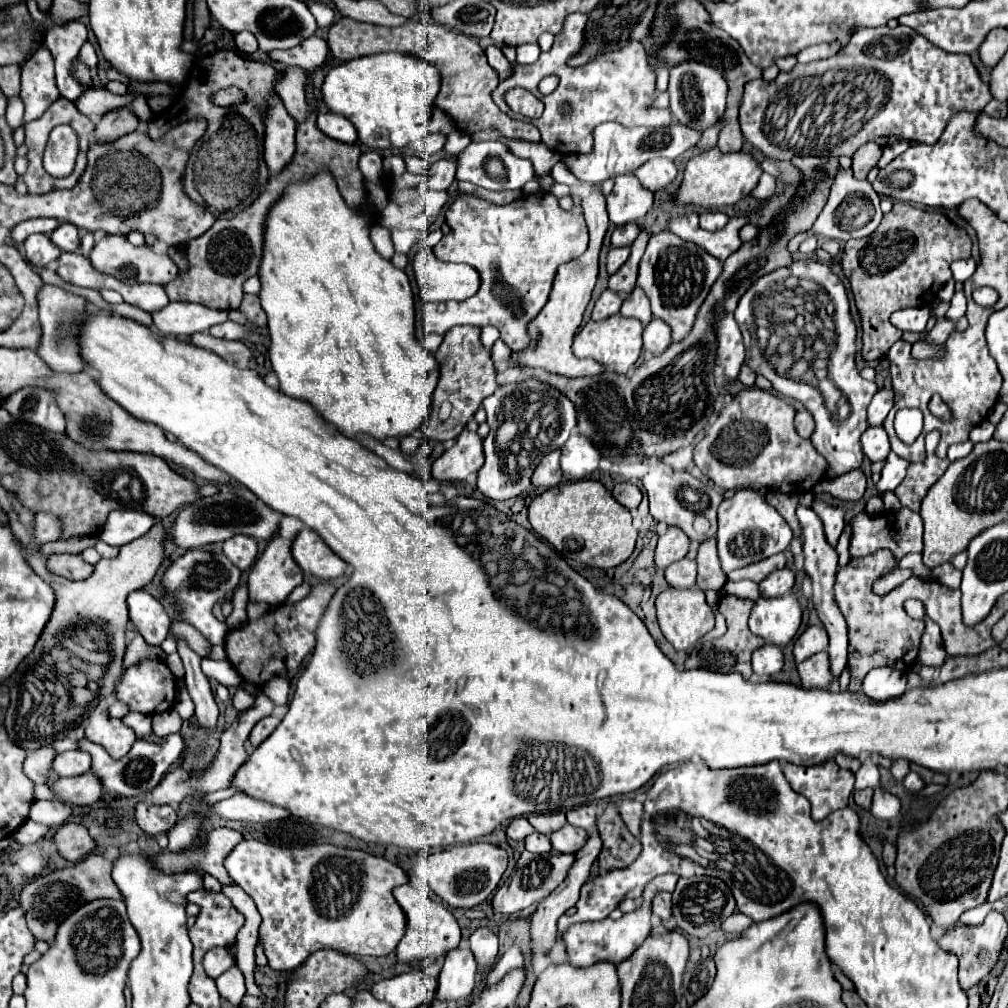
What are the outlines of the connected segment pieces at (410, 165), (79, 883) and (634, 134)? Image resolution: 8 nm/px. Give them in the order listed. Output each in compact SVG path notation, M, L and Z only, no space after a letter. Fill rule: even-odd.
M404 155L404 161L406 161L406 171L412 171L412 173L416 173L416 175L426 175L426 163L424 163L424 159L420 159L420 157L416 157L416 155L412 155L412 157L408 157L408 155Z
M92 853L68 869L52 871L50 875L38 877L32 883L28 883L20 895L20 907L26 909L26 921L28 921L28 929L32 931L32 935L36 939L52 943L58 923L64 921L64 917L70 911L78 909L78 905L84 905L86 901L102 899L102 897L122 899L122 895L118 893L118 887L114 885L110 877L110 871L112 871L112 863L100 857L98 853Z
M676 119L668 125L666 131L660 131L656 127L626 129L618 123L602 123L602 125L598 125L598 129L594 129L594 151L588 155L576 155L576 157L570 155L564 161L568 163L568 167L574 171L574 175L578 179L582 179L588 185L600 185L610 177L618 177L622 173L638 169L648 159L662 157L662 155L668 159L676 159L678 155L682 155L690 147L694 147L700 137L702 137L700 131L680 125Z

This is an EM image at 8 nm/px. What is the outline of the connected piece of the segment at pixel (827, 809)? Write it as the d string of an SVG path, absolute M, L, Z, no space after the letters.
M826 761L826 765L816 765L814 769L806 769L800 765L784 765L784 775L790 781L792 789L796 793L802 793L810 805L812 805L812 817L814 819L824 819L836 809L842 809L848 805L848 797L854 791L854 775L850 771L844 771L836 765L836 761Z

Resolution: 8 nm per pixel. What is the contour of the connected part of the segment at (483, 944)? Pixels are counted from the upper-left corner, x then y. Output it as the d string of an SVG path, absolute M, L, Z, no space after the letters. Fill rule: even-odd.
M488 927L476 929L470 937L470 949L472 949L478 963L482 963L486 967L492 965L496 961L496 955L498 955L498 937L496 937L496 933Z

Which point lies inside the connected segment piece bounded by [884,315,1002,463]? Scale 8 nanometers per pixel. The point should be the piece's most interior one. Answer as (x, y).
(966, 378)

